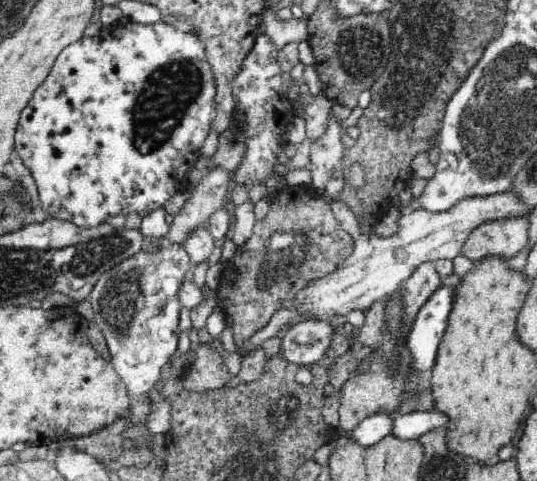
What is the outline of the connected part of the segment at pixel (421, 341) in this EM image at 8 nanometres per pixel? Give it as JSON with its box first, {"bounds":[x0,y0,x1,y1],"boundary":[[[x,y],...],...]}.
{"bounds":[408,285,456,373],"boundary":[[[439,285],[415,315],[408,345],[413,368],[418,373],[425,373],[435,365],[437,347],[445,333],[455,301],[455,290],[456,287],[451,289]]]}

